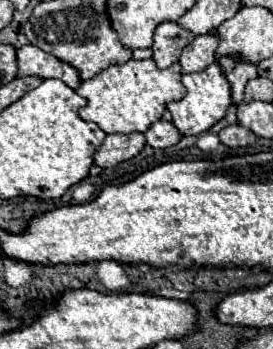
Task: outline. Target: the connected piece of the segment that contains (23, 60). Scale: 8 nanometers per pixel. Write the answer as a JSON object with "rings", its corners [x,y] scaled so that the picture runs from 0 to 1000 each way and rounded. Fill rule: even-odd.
{"rings":[[[88,129],[81,140],[66,140],[66,221],[95,215],[139,215],[161,226],[183,221],[227,226],[264,255],[286,255],[300,238],[286,221],[286,198],[242,186],[234,175],[212,175],[212,163],[161,152],[125,129]]]}

